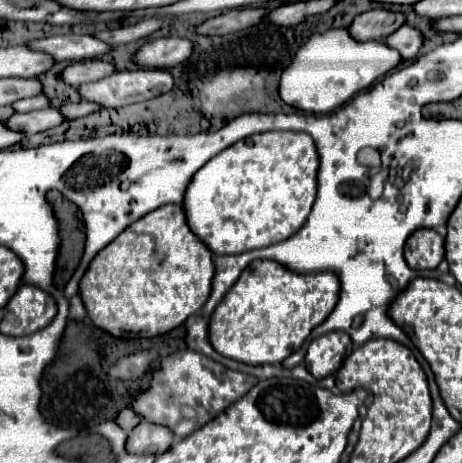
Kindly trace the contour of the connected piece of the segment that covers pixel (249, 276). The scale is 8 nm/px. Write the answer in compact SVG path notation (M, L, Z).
M253 260L245 268L241 278L235 282L235 286L227 292L227 296L217 306L217 310L213 312L209 322L209 340L213 348L227 358L253 364L253 366L279 364L287 356L291 356L295 350L299 350L301 344L311 334L311 330L319 326L333 312L333 308L339 302L339 292L341 292L341 284L335 272L297 274L275 260Z

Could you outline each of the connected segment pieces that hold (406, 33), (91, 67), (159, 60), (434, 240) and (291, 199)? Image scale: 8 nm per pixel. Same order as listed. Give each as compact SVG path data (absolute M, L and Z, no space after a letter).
M405 24L405 26L401 26L397 32L393 32L391 36L387 36L385 42L387 42L389 46L397 48L397 50L401 52L403 60L411 60L411 58L415 58L417 52L421 50L421 46L423 46L423 42L425 42L425 36L423 36L423 32L421 32L419 28Z
M95 58L95 60L75 62L75 64L67 66L67 68L61 72L61 78L63 78L67 84L71 84L71 86L79 86L79 84L85 84L85 82L101 80L103 76L111 76L111 72L117 72L115 64L105 62L105 60L101 60L101 58Z
M157 38L147 42L135 56L143 68L173 68L191 58L193 42L187 38Z
M417 230L405 244L405 260L411 270L435 270L445 258L445 240L435 230Z
M263 132L239 140L211 158L185 194L189 228L213 254L241 254L293 236L317 198L319 154L309 134Z

